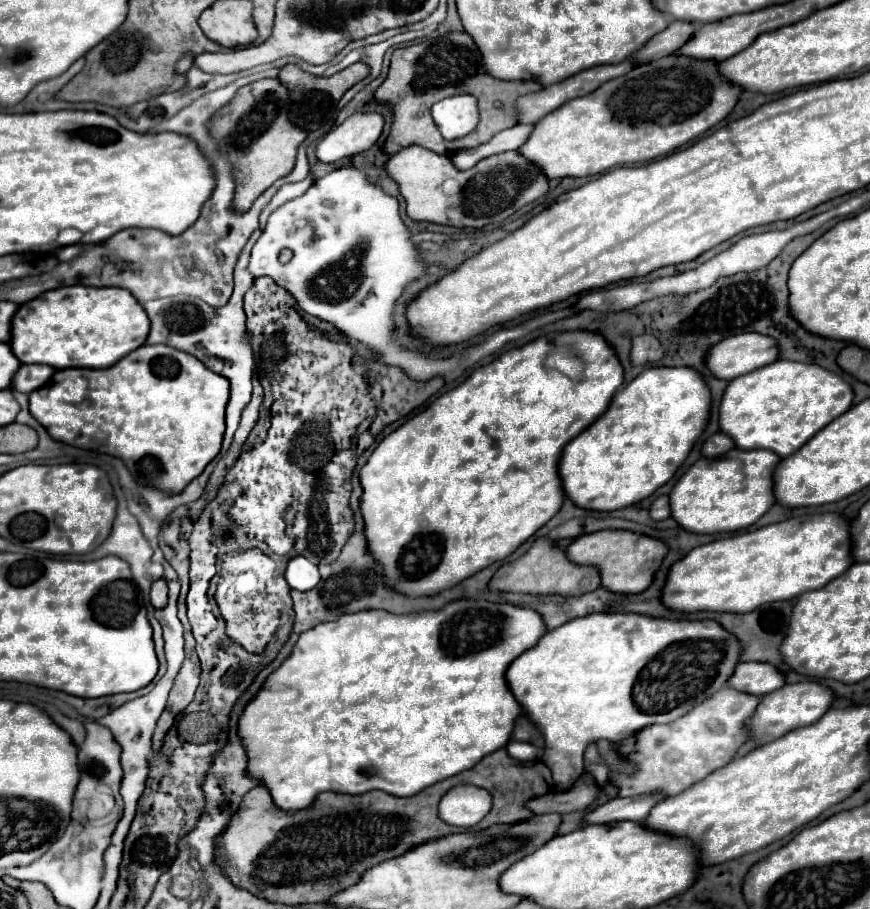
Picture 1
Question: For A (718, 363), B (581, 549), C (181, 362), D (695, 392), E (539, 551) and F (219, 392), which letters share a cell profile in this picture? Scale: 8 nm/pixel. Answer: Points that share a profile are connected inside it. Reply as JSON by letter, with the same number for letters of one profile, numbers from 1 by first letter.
{"A":1,"B":2,"C":3,"D":4,"E":5,"F":3}

